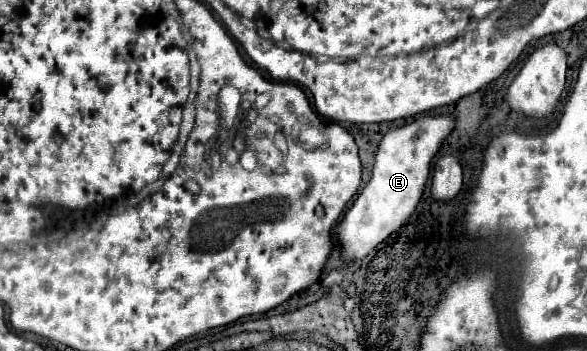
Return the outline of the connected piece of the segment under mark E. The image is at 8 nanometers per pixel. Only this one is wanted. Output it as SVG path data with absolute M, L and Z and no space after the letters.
M443 113L425 115L415 119L413 123L387 131L375 155L371 181L357 195L337 227L337 239L341 243L341 253L345 261L357 261L367 257L381 241L385 241L393 231L405 225L423 195L425 183L429 179L431 159L437 155L441 143L453 129L455 117Z

